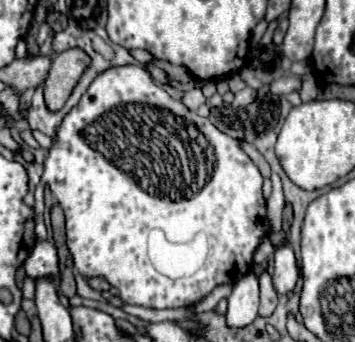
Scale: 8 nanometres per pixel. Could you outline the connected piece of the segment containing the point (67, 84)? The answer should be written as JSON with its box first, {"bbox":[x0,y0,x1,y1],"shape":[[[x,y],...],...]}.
{"bbox":[44,49,90,111],"shape":[[[66,49],[56,55],[44,83],[44,99],[50,111],[62,109],[62,105],[70,97],[70,91],[76,87],[82,73],[88,69],[88,63],[90,57],[82,49]]]}

